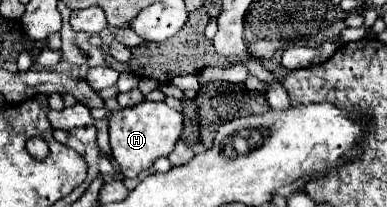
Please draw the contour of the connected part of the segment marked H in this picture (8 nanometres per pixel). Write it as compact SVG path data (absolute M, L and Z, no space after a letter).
M141 101L135 107L113 111L109 117L109 137L113 147L113 157L125 177L137 177L141 171L149 169L155 159L169 155L179 141L183 131L183 115L171 109L167 103Z

